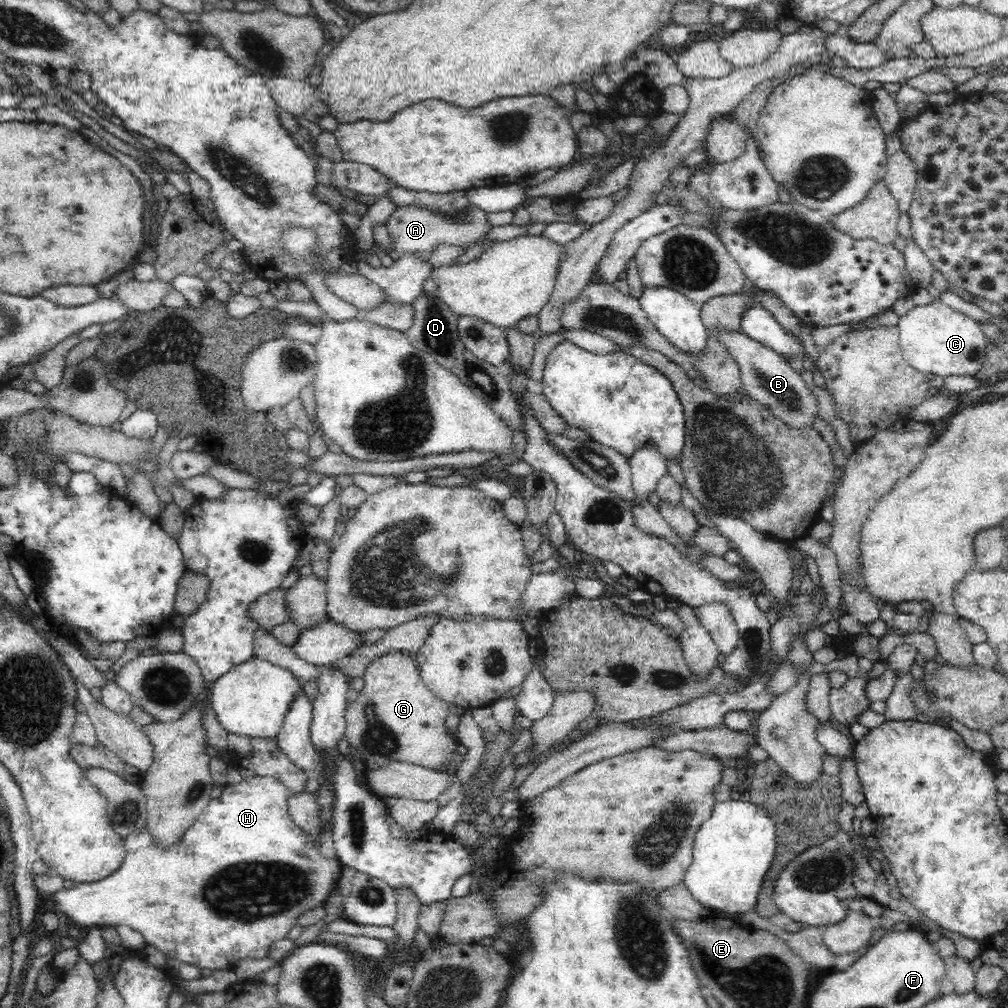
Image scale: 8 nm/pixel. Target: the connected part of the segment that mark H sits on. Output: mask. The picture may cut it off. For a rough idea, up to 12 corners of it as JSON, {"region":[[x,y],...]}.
{"region":[[226,785],[172,846],[52,896],[230,971],[324,906],[342,865],[288,789]]}

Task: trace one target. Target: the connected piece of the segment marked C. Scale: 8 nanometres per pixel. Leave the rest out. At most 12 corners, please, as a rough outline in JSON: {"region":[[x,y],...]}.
{"region":[[939,300],[898,318],[902,356],[920,373],[975,376],[980,324]]}

